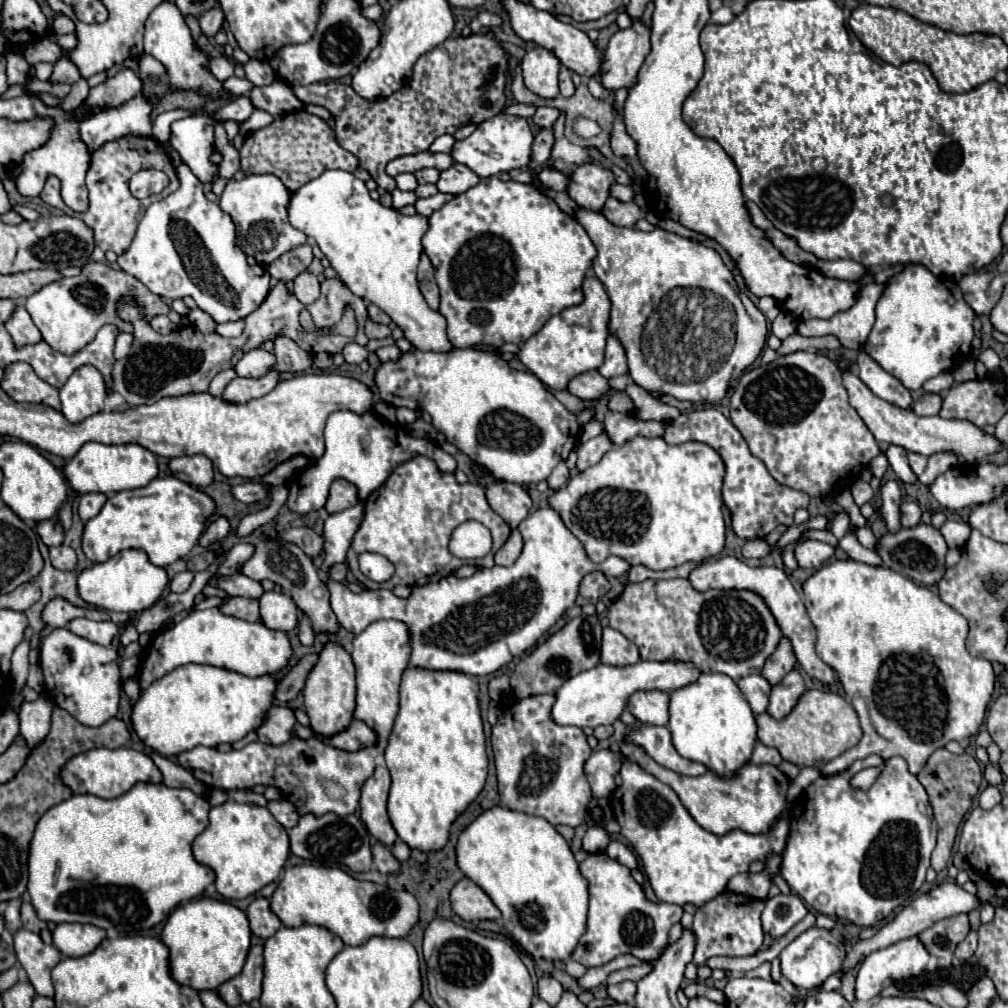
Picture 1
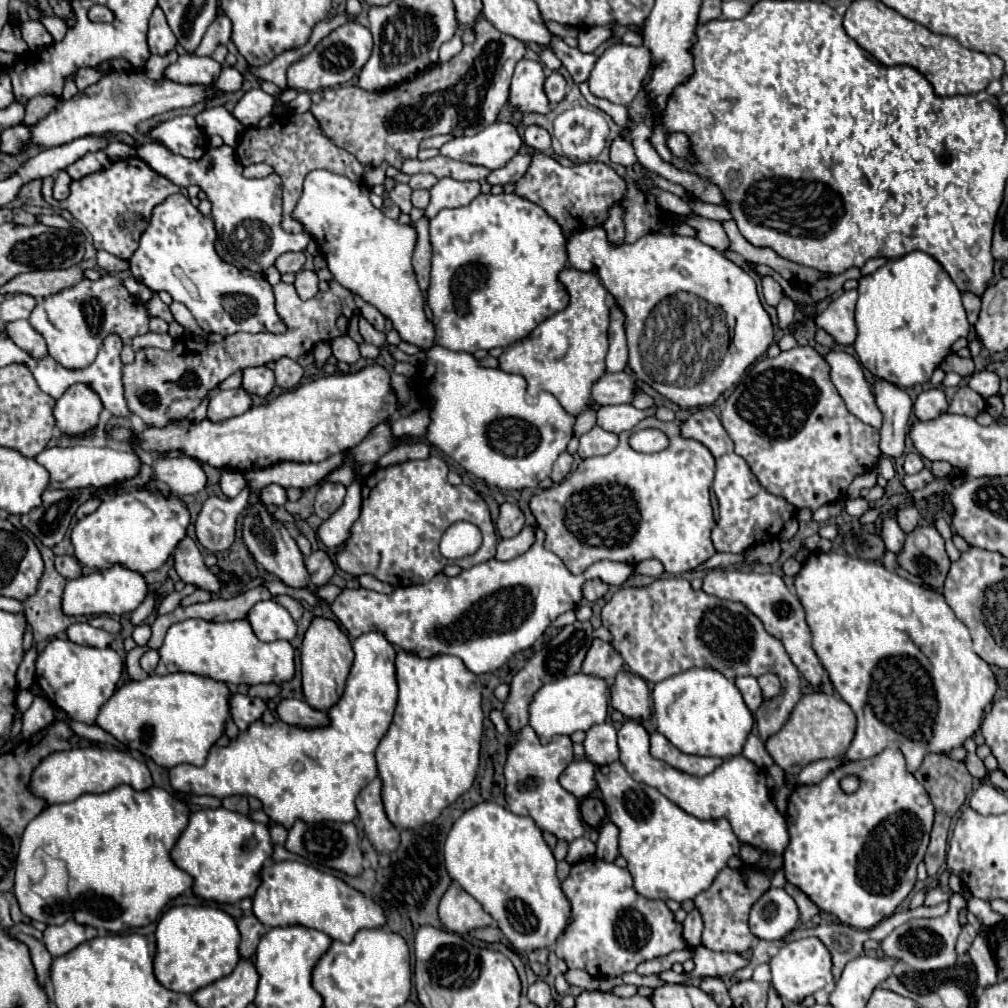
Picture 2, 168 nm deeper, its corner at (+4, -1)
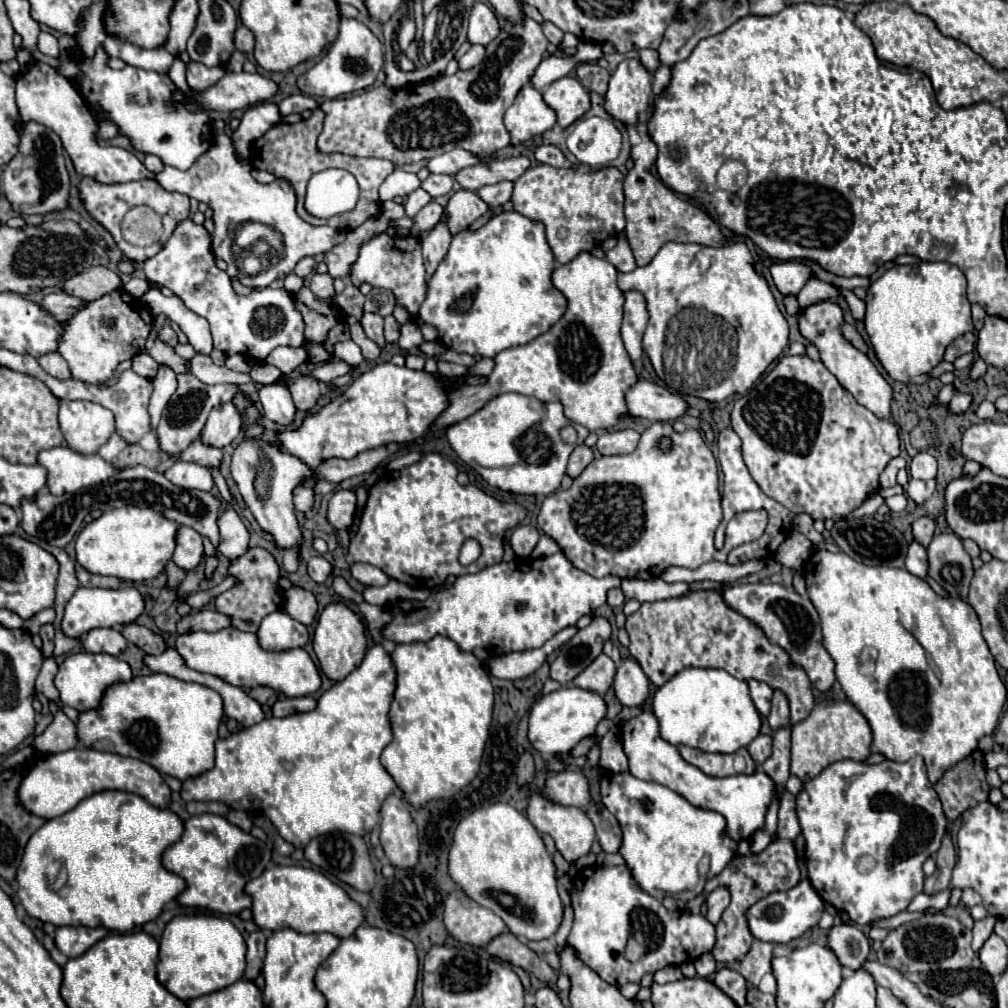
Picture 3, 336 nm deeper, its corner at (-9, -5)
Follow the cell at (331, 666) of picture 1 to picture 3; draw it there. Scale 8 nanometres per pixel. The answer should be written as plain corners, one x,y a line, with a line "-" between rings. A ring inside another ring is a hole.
329,604
323,614
319,616
319,624
313,634
313,648
319,660
319,666
323,674
333,680
341,682
345,676
349,676
363,660
367,650
367,638
365,638
365,626
359,620
359,616
349,610
343,604

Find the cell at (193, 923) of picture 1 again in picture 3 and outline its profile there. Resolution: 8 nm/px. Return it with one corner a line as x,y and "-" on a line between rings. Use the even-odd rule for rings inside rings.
205,914
175,916
165,926
159,942
159,962
161,968
169,974
165,986
183,1002
227,988
243,978
245,952
245,940
231,920

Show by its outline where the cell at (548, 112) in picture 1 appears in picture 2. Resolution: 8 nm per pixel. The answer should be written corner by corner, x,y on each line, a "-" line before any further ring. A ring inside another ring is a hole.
528,126
524,132
524,144
536,152
550,152
550,134
540,126

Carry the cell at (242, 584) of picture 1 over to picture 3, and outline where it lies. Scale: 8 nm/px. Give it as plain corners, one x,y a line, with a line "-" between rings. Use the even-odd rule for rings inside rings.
181,526
177,532
177,548
173,554
173,562
185,570
193,572
203,560
203,536
189,526

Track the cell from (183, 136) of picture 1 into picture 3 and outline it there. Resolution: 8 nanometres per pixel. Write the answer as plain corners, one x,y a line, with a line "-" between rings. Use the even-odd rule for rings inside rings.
97,48
95,58
81,60
83,74
77,78
79,94
99,110
105,118
113,120
121,134
131,138
131,144
145,152
155,154
167,166
175,166
179,170
187,170
201,154
205,154
213,142
211,120
205,110
189,112
183,104
171,104
169,96
175,90
175,84
167,74
125,66
123,70
113,70
107,66
107,54
103,48
-
81,80
91,80
89,88

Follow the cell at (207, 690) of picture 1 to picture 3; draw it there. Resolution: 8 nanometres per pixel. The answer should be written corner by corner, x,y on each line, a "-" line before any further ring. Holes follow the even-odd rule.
149,674
129,680
127,684
113,684
111,692
103,696
103,708
99,712
81,712
77,722
77,732
81,744
103,750
117,752
121,756
131,756
155,766
159,772
173,776
177,780
187,780
199,776
215,766
215,742
219,738
219,724
223,720
223,698
201,684
175,680
167,674

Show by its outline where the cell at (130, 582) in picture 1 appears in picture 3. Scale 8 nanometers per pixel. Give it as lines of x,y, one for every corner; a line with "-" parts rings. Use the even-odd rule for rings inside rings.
77,588
73,598
65,606
63,616
63,632
67,636
83,636
91,628
111,628
115,624
129,624
135,622
139,614
145,610
145,596
135,588

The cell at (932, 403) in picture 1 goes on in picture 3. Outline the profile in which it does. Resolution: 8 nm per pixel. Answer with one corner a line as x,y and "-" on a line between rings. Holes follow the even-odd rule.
955,394
953,400
949,402
949,410
953,414
963,414
969,408
969,404
971,404
971,398
967,394

